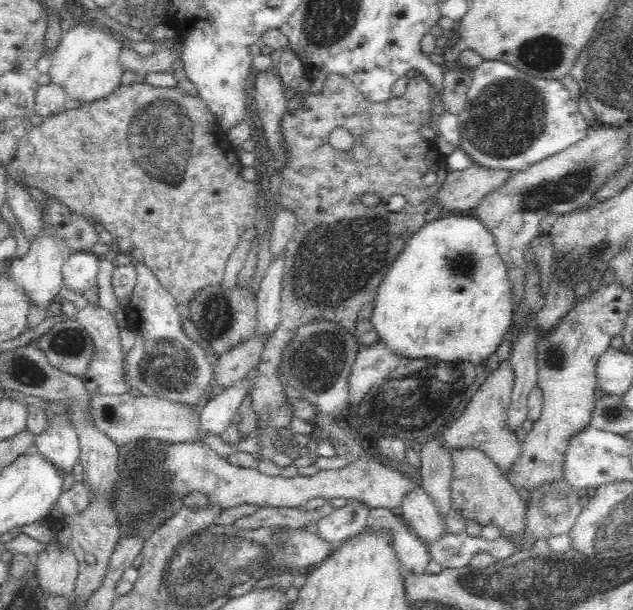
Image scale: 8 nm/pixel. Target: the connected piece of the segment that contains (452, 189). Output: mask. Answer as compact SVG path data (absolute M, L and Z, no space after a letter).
M476 163L462 171L450 171L432 197L432 203L438 202L443 214L467 213L477 207L484 195L502 187L512 175L511 171L490 169Z

